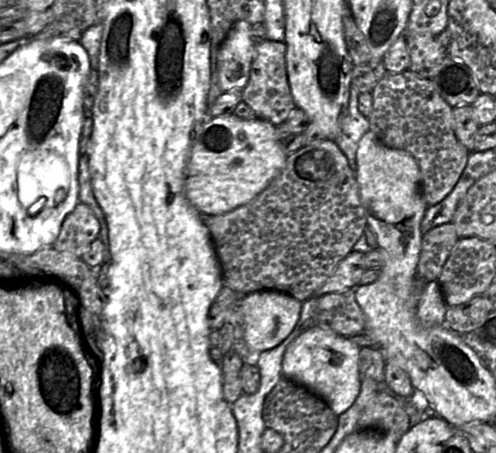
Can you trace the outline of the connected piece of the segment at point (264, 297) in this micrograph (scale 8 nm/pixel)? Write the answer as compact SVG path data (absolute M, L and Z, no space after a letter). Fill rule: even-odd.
M266 290L241 296L240 307L244 316L243 340L257 354L276 347L289 336L300 317L302 302L289 294Z

